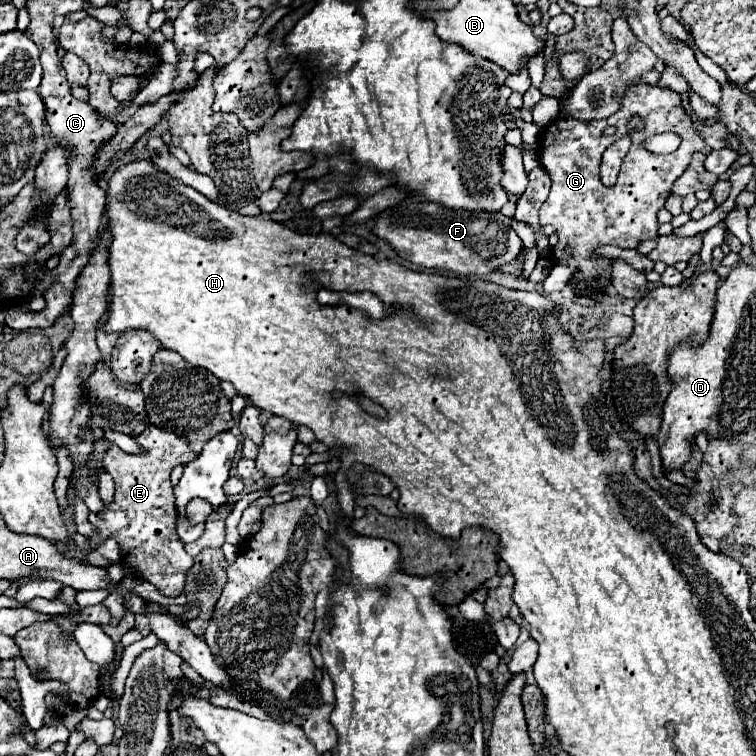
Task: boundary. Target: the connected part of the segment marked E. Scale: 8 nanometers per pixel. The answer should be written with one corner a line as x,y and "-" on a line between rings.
112,446
108,448
108,452
104,454
104,470
114,478
114,510
108,510
108,504
104,506
102,512
90,512
88,520
94,526
90,540
90,546
72,546
80,552
90,552
96,546
104,544
108,538
114,538
120,546
120,554
122,554
122,564
132,568
134,574
150,584
154,584
158,588
160,594
164,596
180,596
184,592
184,578
186,572
192,568
192,556
186,554
184,544
180,542
178,534
176,534
176,498
172,498
172,484
170,484
170,474
172,474
172,458
168,454
128,454
122,452
120,448

